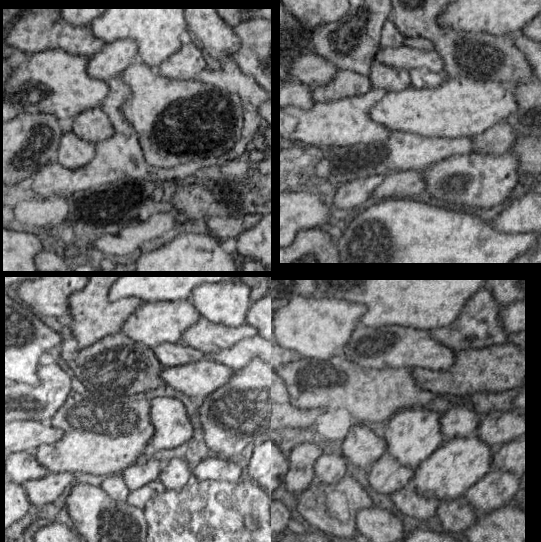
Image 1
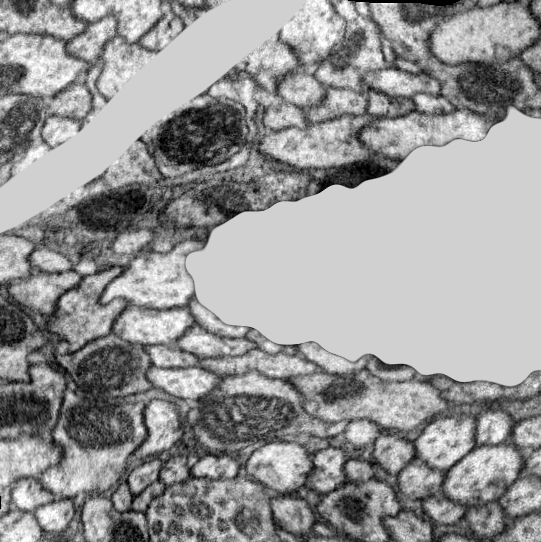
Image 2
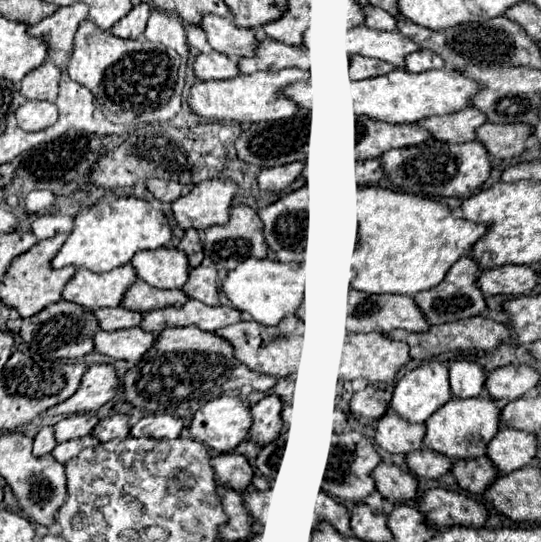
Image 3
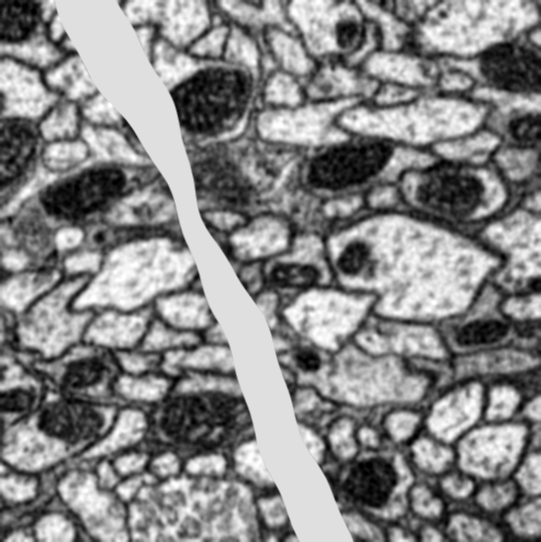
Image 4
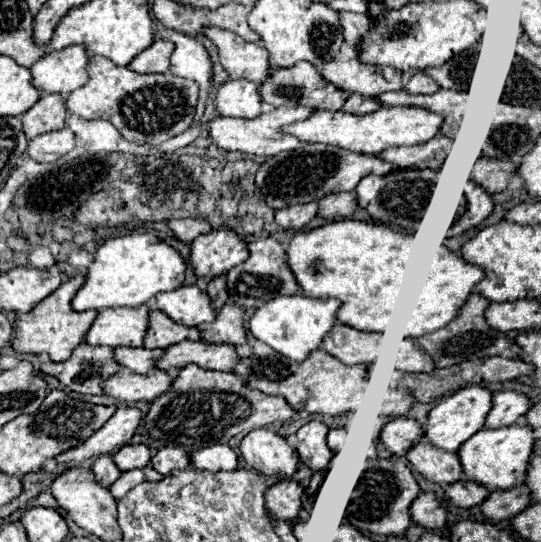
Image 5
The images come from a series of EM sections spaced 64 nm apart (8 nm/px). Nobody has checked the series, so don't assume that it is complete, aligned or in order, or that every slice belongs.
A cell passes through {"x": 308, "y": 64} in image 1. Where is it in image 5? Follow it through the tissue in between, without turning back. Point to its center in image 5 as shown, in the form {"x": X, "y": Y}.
{"x": 244, "y": 59}

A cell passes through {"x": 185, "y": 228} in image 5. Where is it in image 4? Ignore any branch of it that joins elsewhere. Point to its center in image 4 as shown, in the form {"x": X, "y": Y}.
{"x": 222, "y": 220}

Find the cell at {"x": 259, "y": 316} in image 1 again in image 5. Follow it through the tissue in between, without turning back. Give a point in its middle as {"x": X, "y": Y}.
{"x": 230, "y": 328}

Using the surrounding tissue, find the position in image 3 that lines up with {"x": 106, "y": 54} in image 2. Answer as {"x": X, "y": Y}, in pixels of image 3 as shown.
{"x": 81, "y": 35}

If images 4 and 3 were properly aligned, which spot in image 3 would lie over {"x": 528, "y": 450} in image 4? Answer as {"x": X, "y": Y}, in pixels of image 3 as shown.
{"x": 505, "y": 424}

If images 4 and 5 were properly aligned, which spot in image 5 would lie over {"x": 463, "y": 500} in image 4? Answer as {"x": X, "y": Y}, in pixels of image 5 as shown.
{"x": 464, "y": 509}

